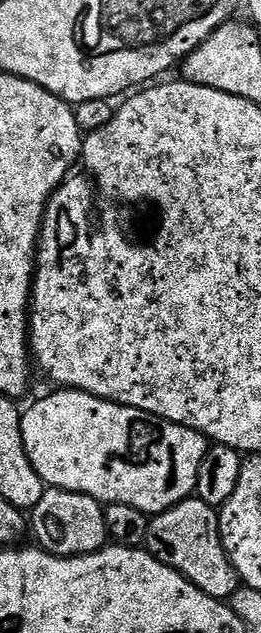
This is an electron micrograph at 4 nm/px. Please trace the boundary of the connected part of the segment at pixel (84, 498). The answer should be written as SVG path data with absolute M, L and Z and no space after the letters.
M51 487L40 497L40 501L32 509L32 535L35 535L37 546L52 555L91 555L107 546L108 536L104 525L103 504L90 495L81 495L75 491L62 491Z

